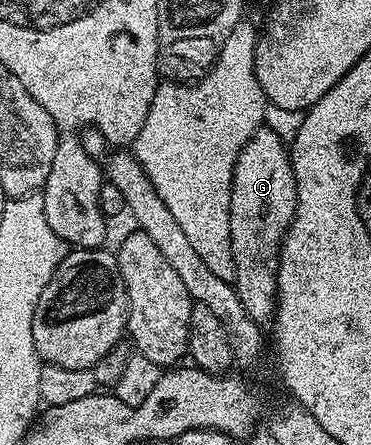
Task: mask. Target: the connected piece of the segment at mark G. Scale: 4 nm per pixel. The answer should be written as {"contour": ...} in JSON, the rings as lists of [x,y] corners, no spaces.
{"contour":[[[261,127],[254,131],[234,163],[232,190],[230,191],[230,251],[234,255],[234,282],[242,307],[260,326],[275,318],[278,295],[278,267],[284,237],[296,214],[296,176],[292,170],[289,146],[274,130]]]}

